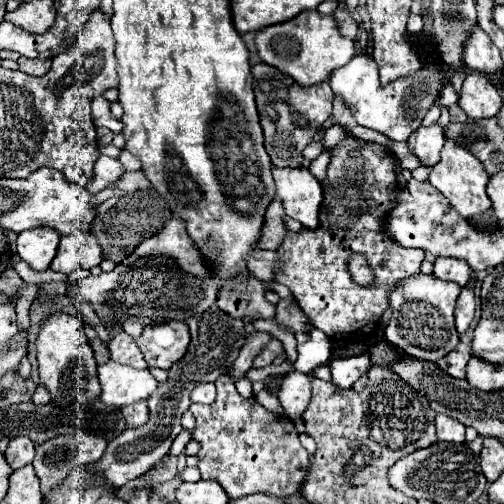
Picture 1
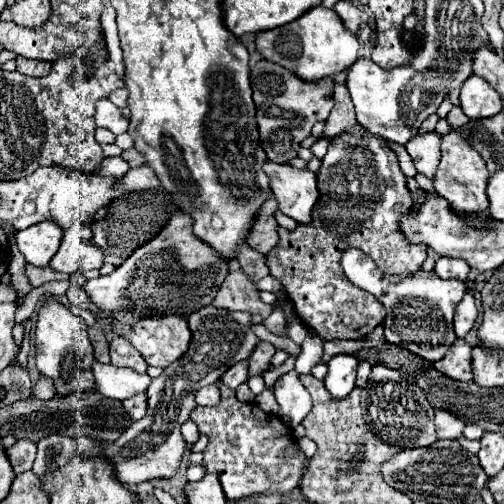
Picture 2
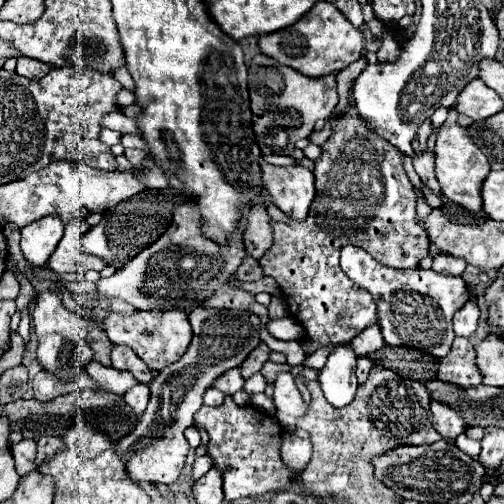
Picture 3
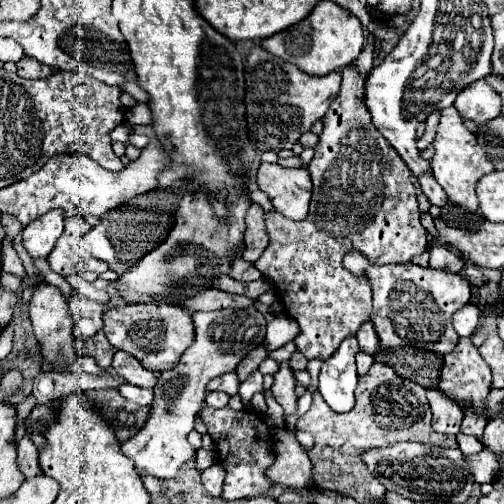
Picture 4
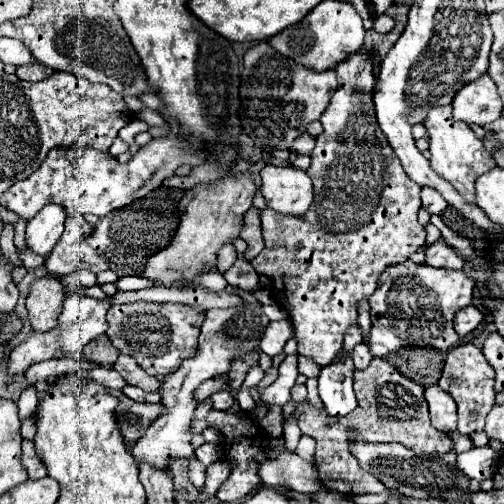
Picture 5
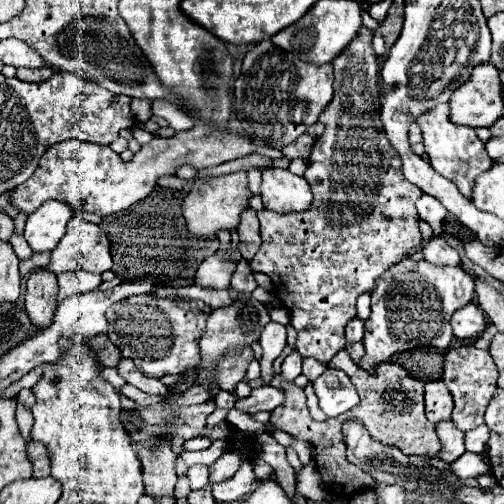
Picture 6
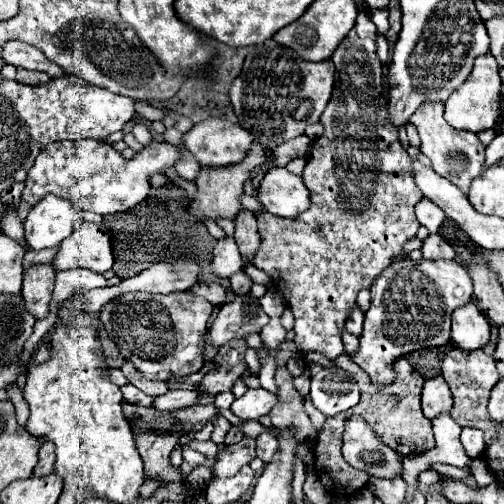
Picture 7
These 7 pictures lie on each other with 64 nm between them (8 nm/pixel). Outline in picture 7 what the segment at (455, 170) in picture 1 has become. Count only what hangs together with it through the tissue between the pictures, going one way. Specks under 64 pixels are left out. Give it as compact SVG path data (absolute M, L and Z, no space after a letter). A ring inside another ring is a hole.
M424 104L424 108L418 108L416 114L412 114L410 122L418 128L422 146L420 150L430 158L434 172L440 176L448 178L452 184L456 184L464 194L468 194L470 182L480 176L486 168L486 158L484 158L484 146L478 140L474 132L468 130L456 130L444 120L444 104Z

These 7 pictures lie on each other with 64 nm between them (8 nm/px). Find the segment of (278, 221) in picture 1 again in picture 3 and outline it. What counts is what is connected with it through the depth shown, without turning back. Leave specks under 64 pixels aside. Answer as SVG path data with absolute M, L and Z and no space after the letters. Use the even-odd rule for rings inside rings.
M256 202L250 208L248 226L244 232L244 244L246 244L246 252L252 254L254 258L262 258L274 244L272 218L270 218L264 202Z

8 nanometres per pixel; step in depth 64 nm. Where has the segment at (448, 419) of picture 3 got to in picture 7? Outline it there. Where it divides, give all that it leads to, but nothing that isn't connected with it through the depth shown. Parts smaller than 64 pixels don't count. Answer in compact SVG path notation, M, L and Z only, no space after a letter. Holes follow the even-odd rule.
M436 376L432 380L424 382L422 390L422 412L428 420L434 420L438 414L450 412L452 408L452 394L448 384L442 376Z

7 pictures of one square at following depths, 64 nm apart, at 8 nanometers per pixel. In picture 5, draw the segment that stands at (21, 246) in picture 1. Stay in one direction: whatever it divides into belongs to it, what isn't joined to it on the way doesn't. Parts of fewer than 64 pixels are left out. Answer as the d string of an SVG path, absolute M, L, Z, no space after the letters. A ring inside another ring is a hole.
M48 204L44 212L38 212L32 220L28 220L26 228L26 244L32 252L40 256L48 256L56 242L64 232L66 212L58 204Z

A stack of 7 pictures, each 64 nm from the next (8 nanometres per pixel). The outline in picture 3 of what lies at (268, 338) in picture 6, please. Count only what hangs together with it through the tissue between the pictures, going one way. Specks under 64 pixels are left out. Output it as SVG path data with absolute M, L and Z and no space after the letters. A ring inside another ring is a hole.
M292 316L268 322L268 330L274 338L280 338L280 340L298 340L298 338L304 336L302 324Z

